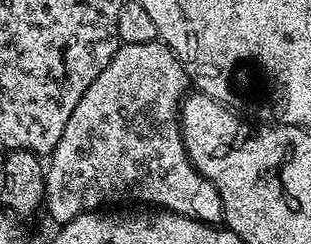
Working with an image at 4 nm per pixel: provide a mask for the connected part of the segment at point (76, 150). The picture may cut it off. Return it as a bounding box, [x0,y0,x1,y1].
[45,40,223,225]

